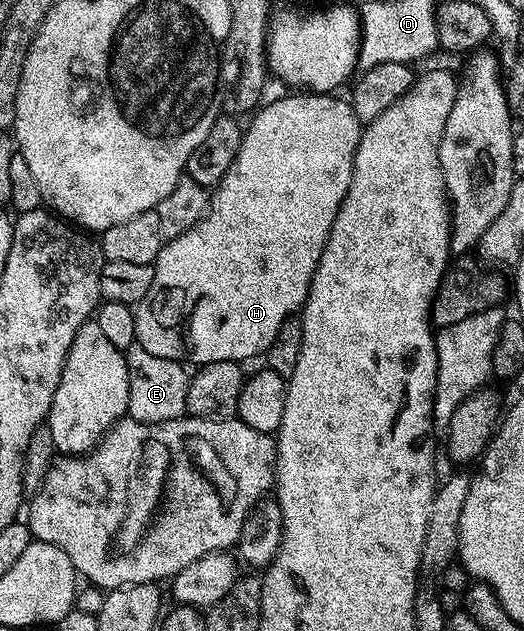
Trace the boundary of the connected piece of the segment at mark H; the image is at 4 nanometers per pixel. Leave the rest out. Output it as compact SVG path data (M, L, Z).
M285 94L278 102L263 105L251 117L253 120L249 122L248 128L246 124L243 129L240 149L230 170L226 170L226 174L211 193L207 215L201 217L196 225L186 230L180 237L167 241L164 249L158 254L154 265L154 282L150 282L146 298L142 298L134 308L136 343L142 346L142 350L150 350L150 354L158 354L158 358L179 360L192 366L231 360L245 362L244 360L258 355L259 352L260 355L267 353L270 342L274 342L281 326L303 309L310 290L310 282L314 278L314 270L326 246L326 238L330 238L334 218L346 198L346 190L352 181L354 154L358 150L362 131L360 119L354 114L351 103L347 99L339 100L338 97L336 94Z

